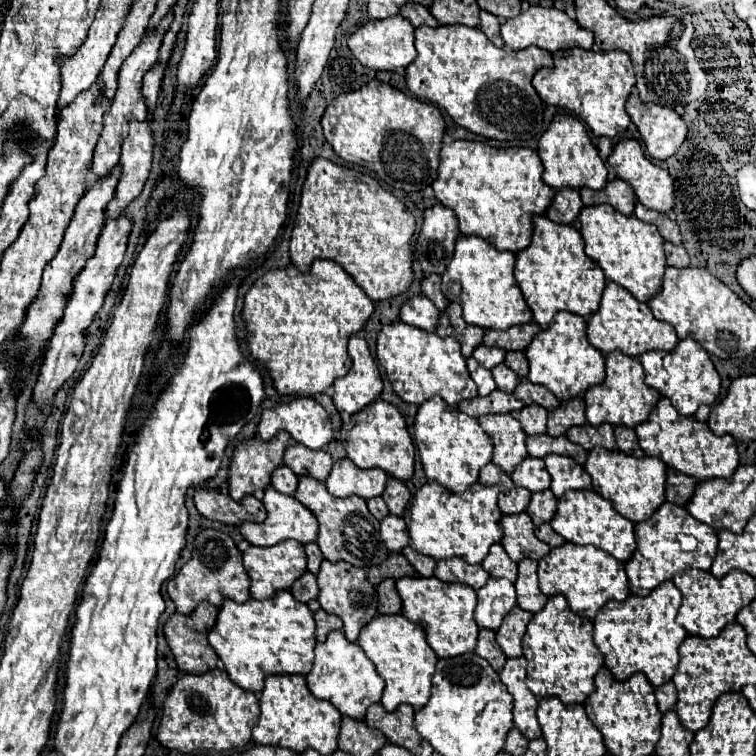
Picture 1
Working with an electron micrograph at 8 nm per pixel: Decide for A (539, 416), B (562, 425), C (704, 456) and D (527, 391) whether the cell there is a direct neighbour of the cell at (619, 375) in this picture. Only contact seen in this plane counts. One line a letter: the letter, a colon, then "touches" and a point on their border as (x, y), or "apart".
A: apart
B: touches (585, 408)
C: touches (648, 415)
D: apart

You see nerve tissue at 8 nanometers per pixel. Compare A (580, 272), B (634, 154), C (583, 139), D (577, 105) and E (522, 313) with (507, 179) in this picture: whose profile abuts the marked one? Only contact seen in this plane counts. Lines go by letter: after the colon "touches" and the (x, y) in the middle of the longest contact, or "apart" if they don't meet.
A: touches (532, 232)
B: apart
C: touches (543, 172)
D: apart
E: touches (489, 243)

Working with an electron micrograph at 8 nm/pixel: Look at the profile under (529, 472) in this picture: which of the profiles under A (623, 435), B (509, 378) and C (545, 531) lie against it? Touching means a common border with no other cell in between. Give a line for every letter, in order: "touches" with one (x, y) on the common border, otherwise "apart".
A: apart
B: apart
C: apart

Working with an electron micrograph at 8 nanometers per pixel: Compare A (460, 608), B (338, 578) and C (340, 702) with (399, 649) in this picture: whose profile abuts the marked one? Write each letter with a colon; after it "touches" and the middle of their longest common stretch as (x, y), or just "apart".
A: touches (423, 631)
B: touches (364, 627)
C: touches (375, 669)

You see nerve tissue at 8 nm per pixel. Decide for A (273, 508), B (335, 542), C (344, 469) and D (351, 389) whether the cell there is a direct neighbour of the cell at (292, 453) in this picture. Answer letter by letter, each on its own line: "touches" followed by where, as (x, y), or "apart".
A: apart
B: touches (312, 477)
C: touches (330, 471)
D: apart

